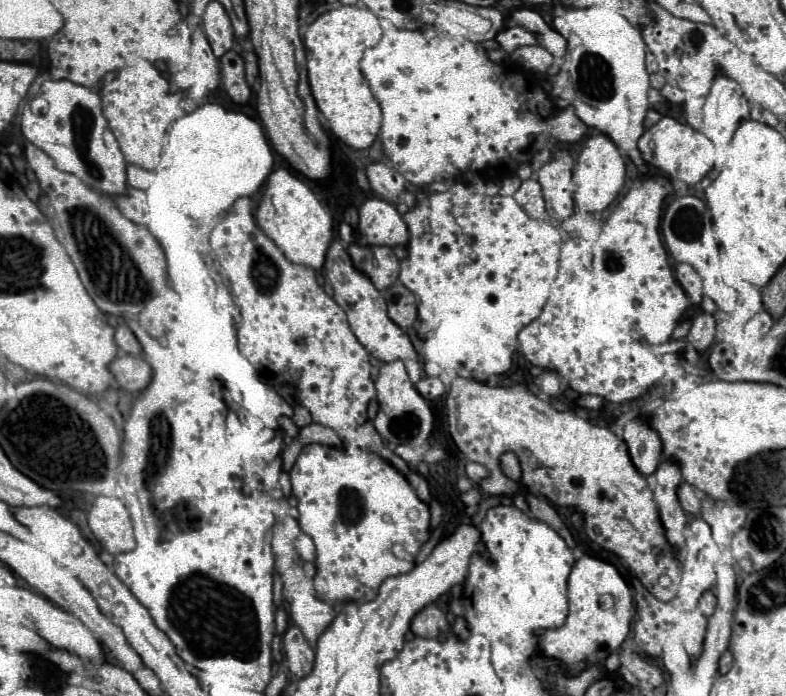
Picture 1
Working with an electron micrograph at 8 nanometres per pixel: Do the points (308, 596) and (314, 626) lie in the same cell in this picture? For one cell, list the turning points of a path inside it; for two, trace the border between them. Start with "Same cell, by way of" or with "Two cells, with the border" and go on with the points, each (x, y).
Same cell, by way of (308, 626)

